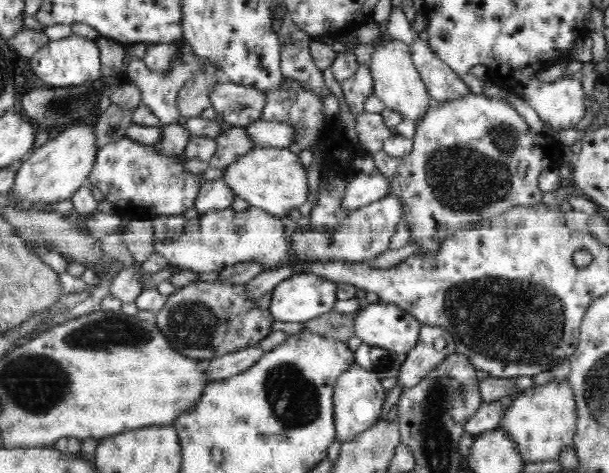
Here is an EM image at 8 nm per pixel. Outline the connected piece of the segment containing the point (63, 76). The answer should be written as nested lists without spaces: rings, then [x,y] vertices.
[[[79,35],[49,40],[48,44],[30,58],[30,68],[33,74],[43,80],[45,85],[57,85],[57,87],[71,87],[82,85],[85,82],[97,82],[103,76],[100,62],[100,49],[94,40],[85,39]]]

